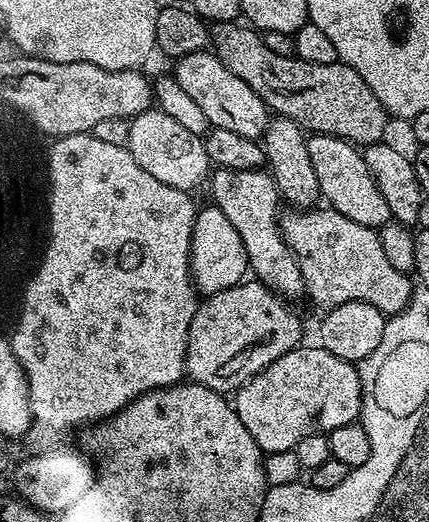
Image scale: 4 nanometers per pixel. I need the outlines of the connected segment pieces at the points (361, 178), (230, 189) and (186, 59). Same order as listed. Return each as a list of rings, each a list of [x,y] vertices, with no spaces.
[[[319,134],[309,135],[307,139],[310,159],[318,178],[320,195],[326,201],[327,207],[350,218],[350,222],[358,222],[358,226],[367,228],[379,230],[392,220],[390,206],[386,198],[382,198],[382,190],[378,190],[364,161],[364,153],[357,145],[335,136]]]
[[[263,167],[250,170],[216,168],[210,176],[211,184],[211,203],[220,208],[222,214],[230,218],[234,230],[238,230],[242,246],[246,246],[251,275],[289,301],[296,302],[300,295],[303,297],[306,292],[304,269],[280,231],[282,197],[272,173]]]
[[[205,50],[186,54],[175,61],[174,75],[178,86],[198,102],[202,114],[206,114],[212,128],[234,130],[234,134],[242,134],[246,138],[259,141],[264,136],[270,123],[270,109],[264,105],[264,100],[238,78],[238,74],[230,74],[226,66],[216,57],[215,51]]]

